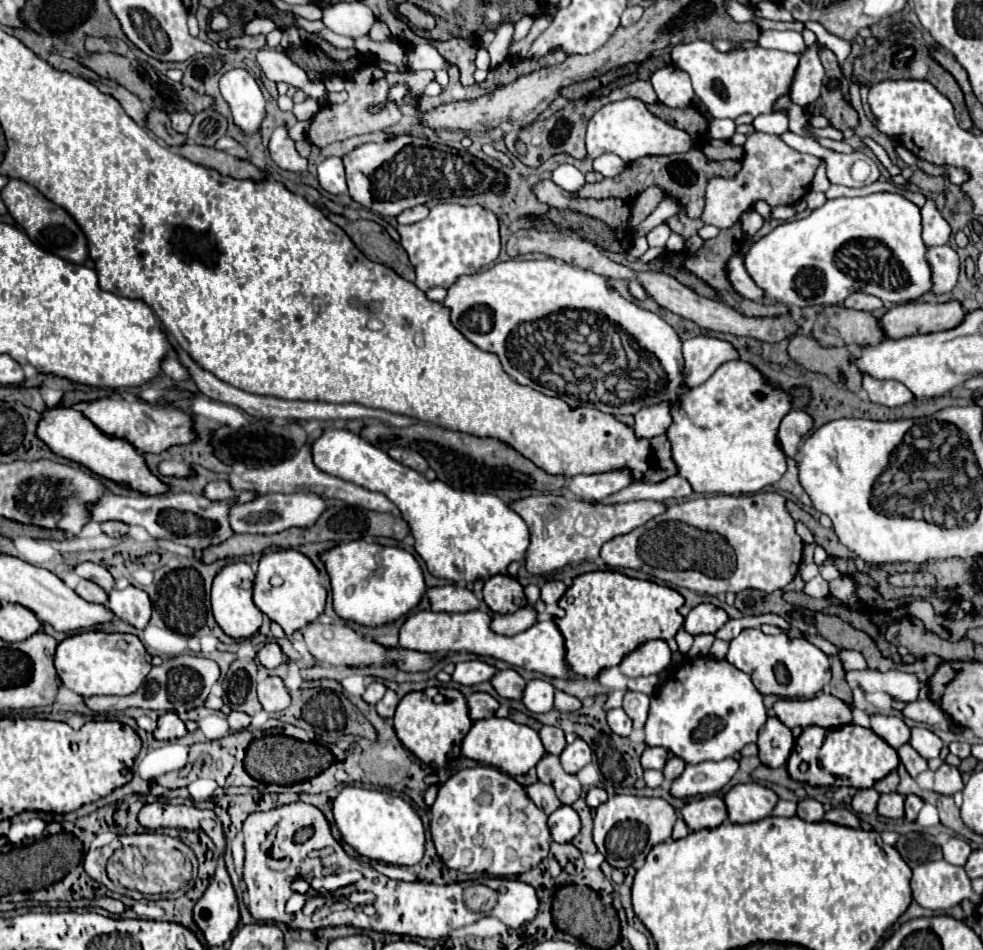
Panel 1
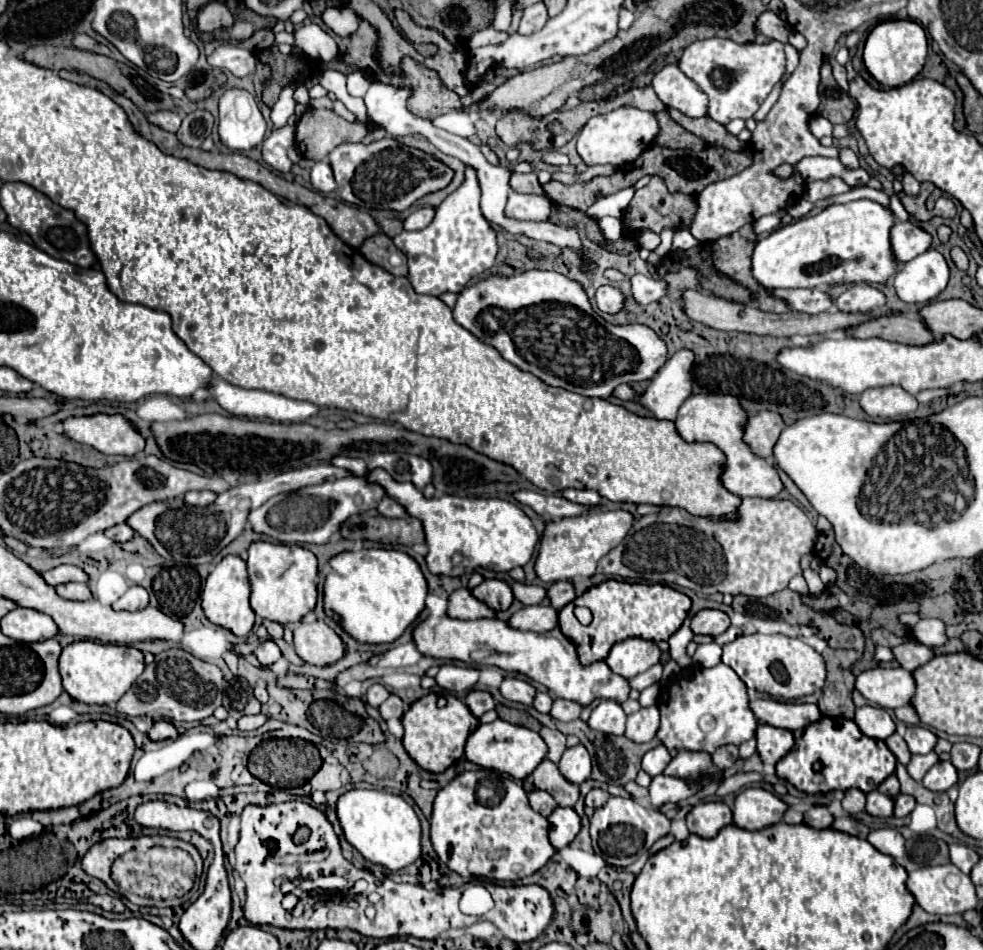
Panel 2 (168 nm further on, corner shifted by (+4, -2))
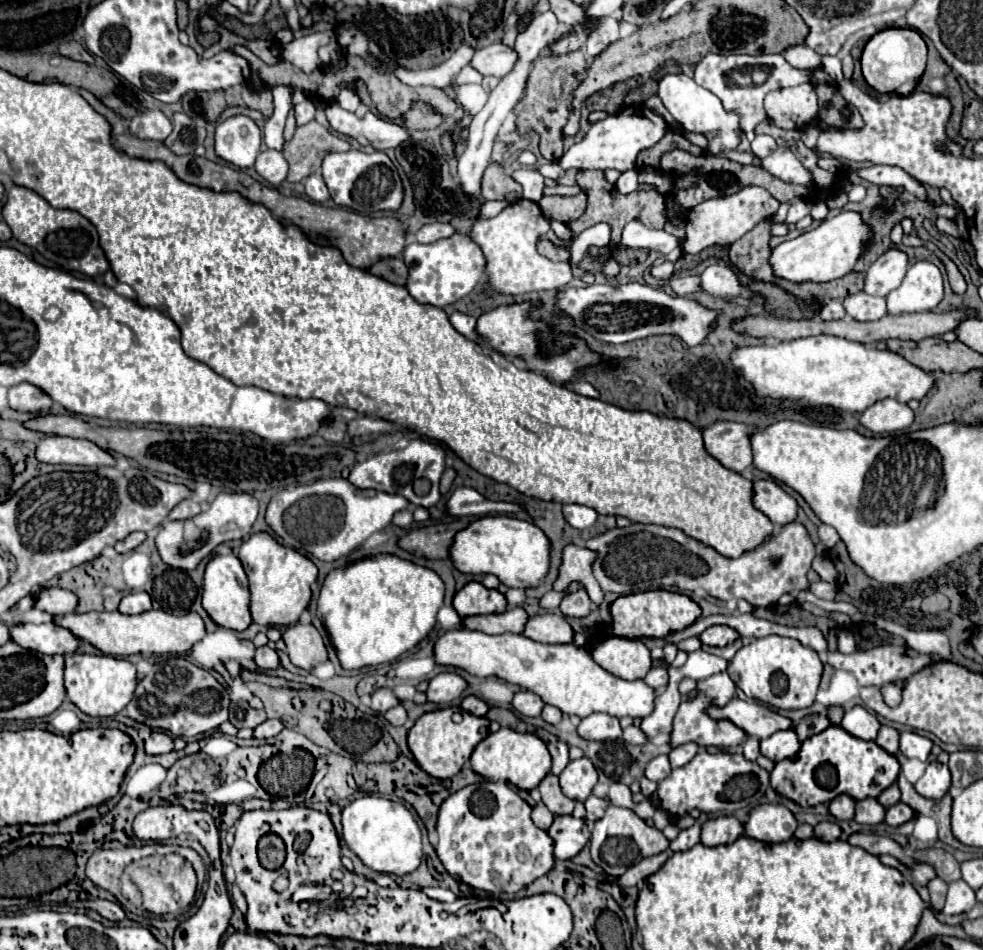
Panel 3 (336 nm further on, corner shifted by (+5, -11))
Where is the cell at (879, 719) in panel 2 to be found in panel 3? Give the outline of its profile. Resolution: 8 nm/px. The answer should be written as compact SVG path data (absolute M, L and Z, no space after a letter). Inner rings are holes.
M856 705L852 709L848 709L840 721L840 727L844 731L848 731L850 735L858 737L858 739L864 739L864 741L874 741L876 735L878 735L878 729L880 729L880 723L878 719L866 711L864 707Z

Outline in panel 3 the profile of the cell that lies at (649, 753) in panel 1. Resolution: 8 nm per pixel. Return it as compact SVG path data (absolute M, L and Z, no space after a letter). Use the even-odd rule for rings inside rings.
M660 755L660 757L654 757L648 767L646 767L646 777L650 781L656 781L660 783L662 779L666 779L670 775L672 767L670 767L670 761L668 761L668 755Z

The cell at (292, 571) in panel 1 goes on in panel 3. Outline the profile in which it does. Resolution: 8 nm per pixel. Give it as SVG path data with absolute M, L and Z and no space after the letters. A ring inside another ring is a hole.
M264 531L254 533L248 537L248 541L244 541L238 557L250 581L252 621L266 627L278 627L278 625L286 627L296 623L302 611L310 603L312 583L318 577L316 565L308 557L300 555L298 551L280 545L270 533L264 533Z

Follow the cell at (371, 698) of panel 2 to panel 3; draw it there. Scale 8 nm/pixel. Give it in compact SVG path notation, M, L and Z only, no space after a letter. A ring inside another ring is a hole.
M382 687L382 689L378 689L378 691L372 693L372 703L370 703L370 707L372 707L374 711L378 711L378 713L386 713L388 709L392 709L392 707L396 707L396 705L400 705L400 701L398 701L398 697L394 695L392 689Z

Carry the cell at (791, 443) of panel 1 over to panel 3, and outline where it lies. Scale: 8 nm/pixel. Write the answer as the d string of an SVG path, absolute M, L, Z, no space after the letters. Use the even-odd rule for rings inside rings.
M716 421L702 431L704 447L724 467L742 473L746 467L752 465L752 431L754 427L748 427L744 423Z

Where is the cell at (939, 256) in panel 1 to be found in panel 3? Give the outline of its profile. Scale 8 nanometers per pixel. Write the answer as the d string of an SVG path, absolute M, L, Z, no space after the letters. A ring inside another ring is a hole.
M918 261L908 269L902 285L888 293L886 303L890 315L900 315L930 311L942 301L942 297L944 287L940 269L928 261Z

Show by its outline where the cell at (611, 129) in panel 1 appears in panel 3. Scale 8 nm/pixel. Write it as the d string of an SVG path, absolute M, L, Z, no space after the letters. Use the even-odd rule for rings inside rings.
M632 105L624 107L616 115L608 115L602 121L596 121L586 137L572 145L558 161L561 168L565 171L569 169L618 169L618 171L628 171L634 169L636 155L642 149L654 147L664 135L668 133L668 123L656 115L652 109L646 105Z

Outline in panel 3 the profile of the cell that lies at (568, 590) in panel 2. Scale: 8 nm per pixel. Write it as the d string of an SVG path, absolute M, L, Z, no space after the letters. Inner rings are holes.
M584 589L566 595L564 601L560 603L560 611L566 617L578 617L580 619L580 617L586 617L590 613L590 609L592 609L592 601Z

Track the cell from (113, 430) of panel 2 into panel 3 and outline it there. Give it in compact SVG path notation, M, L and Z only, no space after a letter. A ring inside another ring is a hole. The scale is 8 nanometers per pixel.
M48 435L36 443L36 459L52 465L116 465L108 451L86 439Z

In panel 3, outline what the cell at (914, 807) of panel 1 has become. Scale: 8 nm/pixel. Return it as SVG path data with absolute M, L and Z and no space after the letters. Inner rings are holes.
M896 803L896 805L892 805L892 807L886 809L886 819L884 819L884 823L892 825L892 827L898 827L898 825L906 823L906 821L912 819L912 817L914 817L914 811L912 811L906 803Z

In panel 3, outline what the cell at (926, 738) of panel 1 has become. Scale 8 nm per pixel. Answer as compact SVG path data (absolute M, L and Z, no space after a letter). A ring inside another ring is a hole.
M902 731L900 733L900 753L908 759L920 759L926 761L932 749L932 741L928 737L922 737L914 731Z

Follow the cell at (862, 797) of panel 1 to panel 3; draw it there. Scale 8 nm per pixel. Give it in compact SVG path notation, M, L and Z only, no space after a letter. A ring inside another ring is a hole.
M838 795L836 799L832 799L828 803L828 811L830 815L834 815L838 821L848 821L848 819L854 819L854 805L856 801L848 795Z

